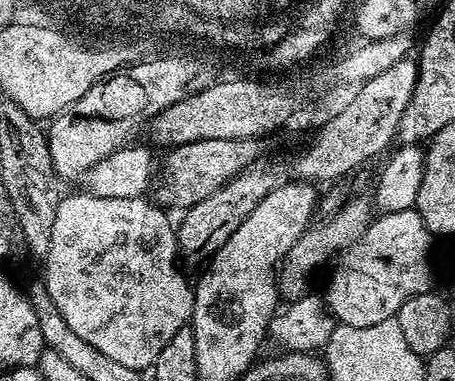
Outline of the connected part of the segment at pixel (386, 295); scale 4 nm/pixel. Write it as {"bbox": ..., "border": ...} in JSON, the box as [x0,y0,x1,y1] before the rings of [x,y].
{"bbox":[325,208,435,328],"border":[[[412,208],[379,214],[369,224],[365,236],[358,238],[348,250],[343,251],[330,267],[331,279],[328,280],[327,292],[325,291],[328,309],[340,323],[355,328],[366,328],[395,317],[395,313],[399,311],[401,304],[405,304],[405,300],[418,294],[432,293],[435,266],[431,263],[431,241],[433,235],[421,220],[418,210]]]}

